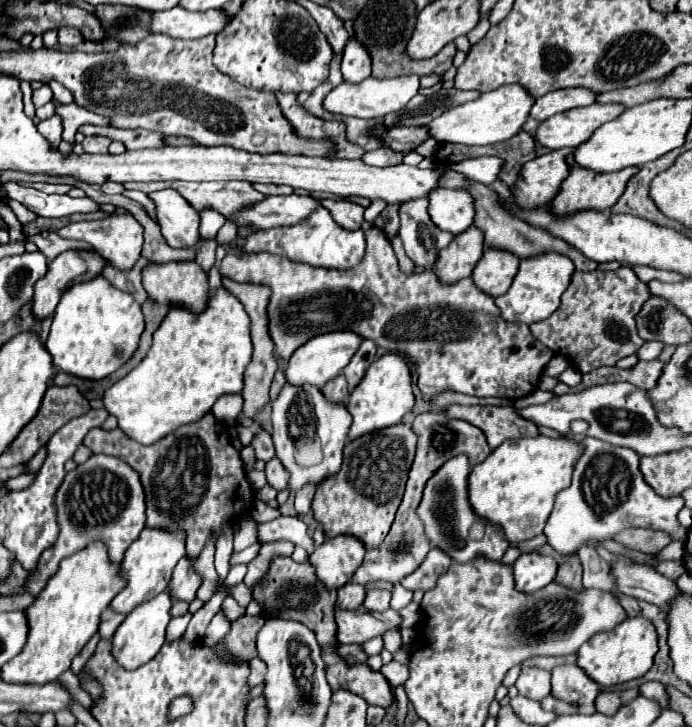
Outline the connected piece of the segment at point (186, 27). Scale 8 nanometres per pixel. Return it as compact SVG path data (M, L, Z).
M172 7L166 11L152 13L150 33L164 33L176 39L198 39L208 33L220 33L228 23L224 11L210 9L204 13L188 13L182 7Z

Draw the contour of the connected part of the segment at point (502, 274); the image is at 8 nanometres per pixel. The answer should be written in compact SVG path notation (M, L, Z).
M486 249L478 265L474 267L472 279L490 297L500 297L510 289L512 279L518 273L518 263L520 257L510 251Z

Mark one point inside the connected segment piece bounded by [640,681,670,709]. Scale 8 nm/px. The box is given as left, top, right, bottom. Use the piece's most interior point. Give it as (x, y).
(655, 691)

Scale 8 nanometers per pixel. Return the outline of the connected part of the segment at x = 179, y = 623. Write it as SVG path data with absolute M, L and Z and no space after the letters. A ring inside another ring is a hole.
M186 613L186 615L182 615L182 617L172 619L170 625L168 625L168 631L166 631L166 639L168 639L168 641L174 641L178 635L182 635L182 633L186 631L190 619L192 619L192 613Z

